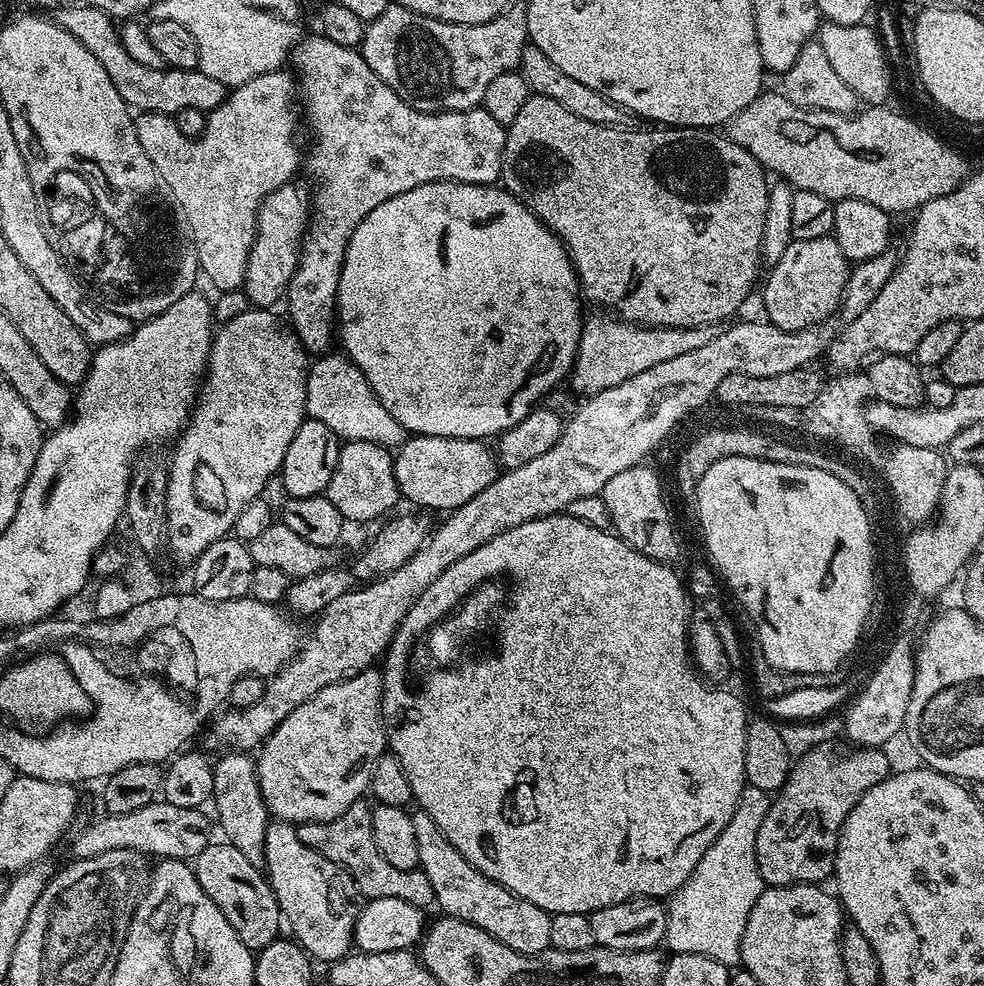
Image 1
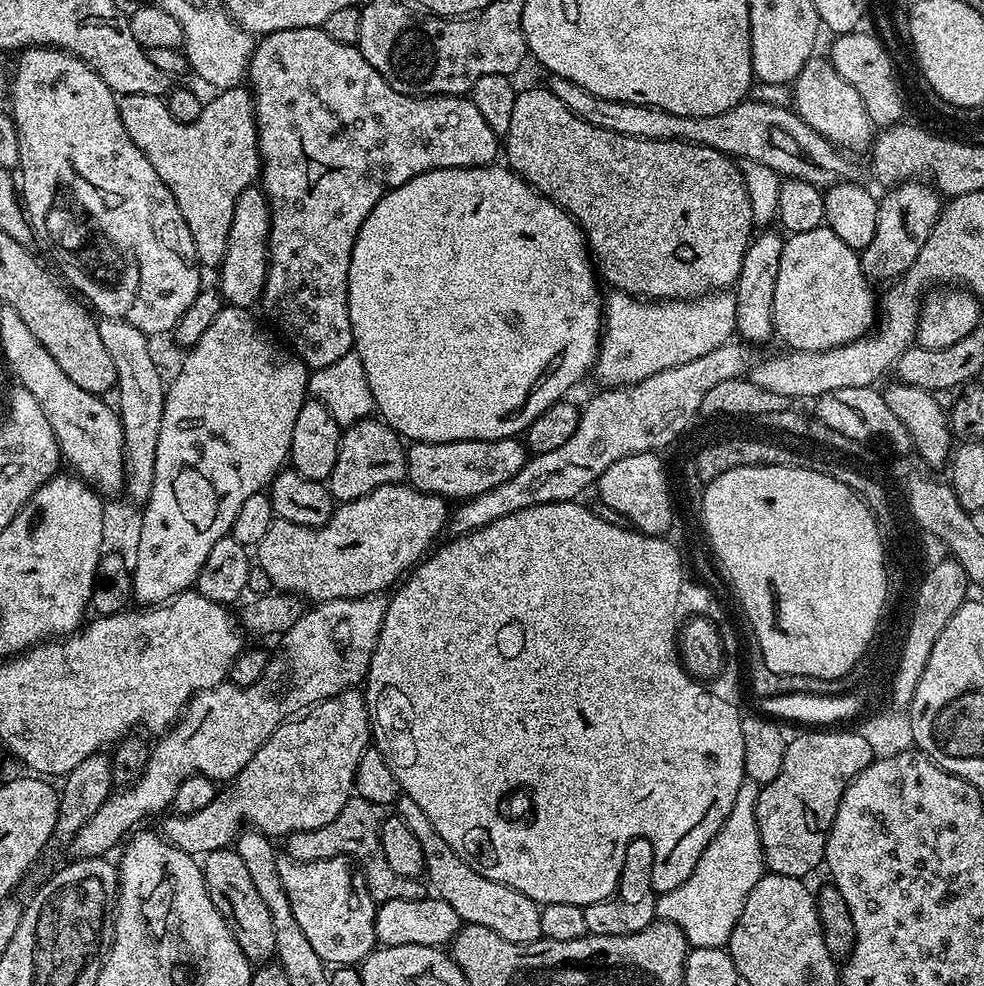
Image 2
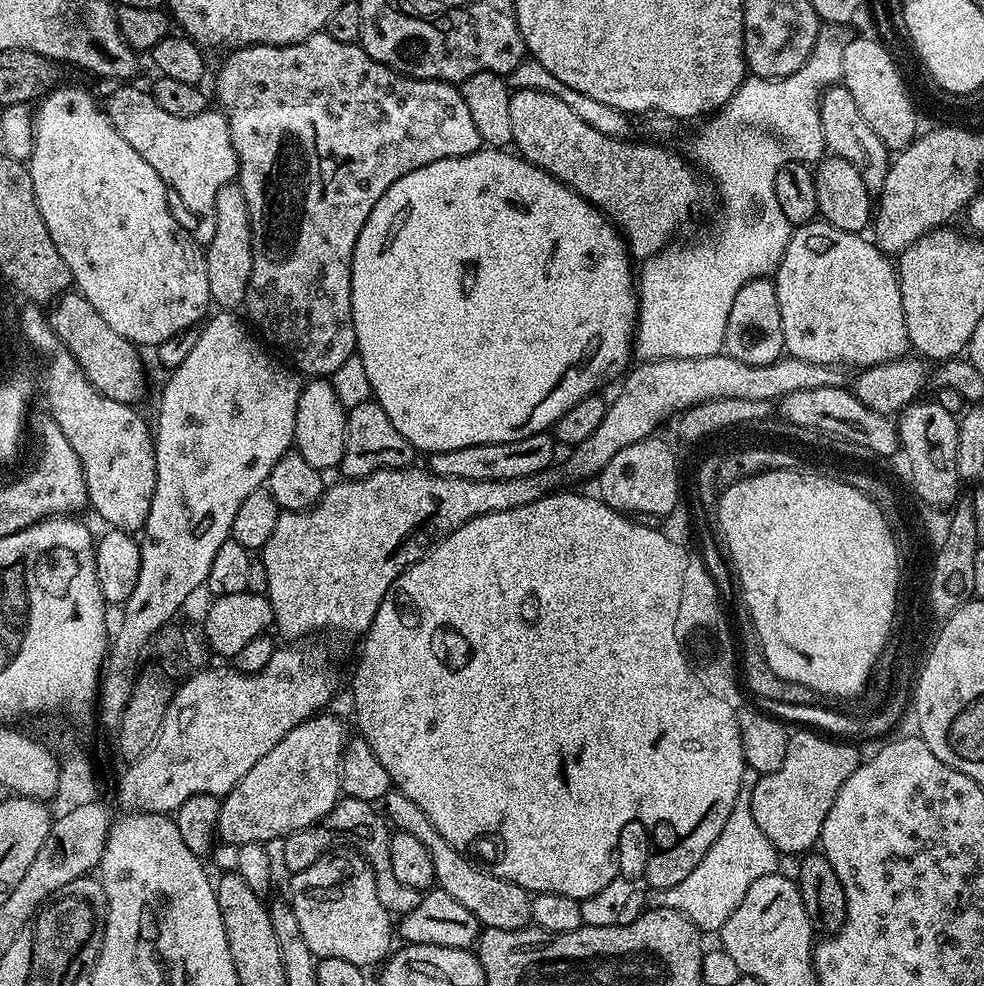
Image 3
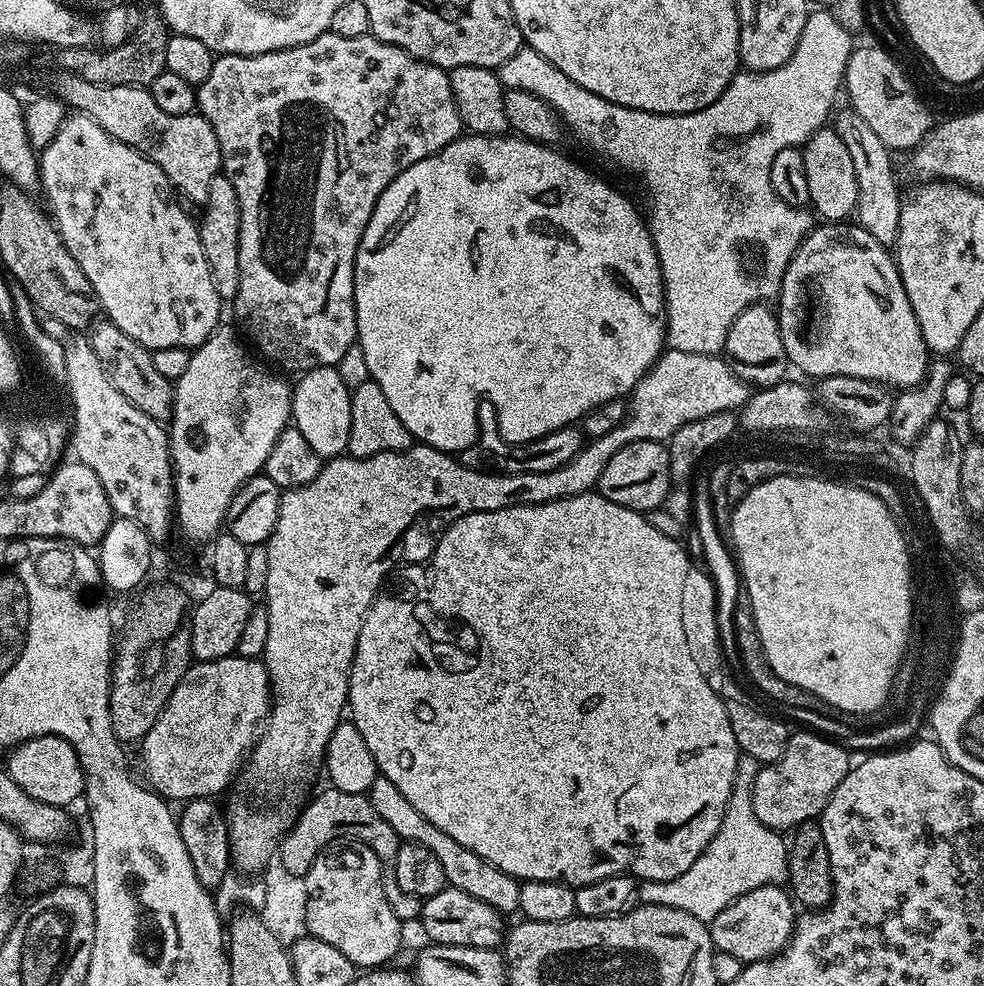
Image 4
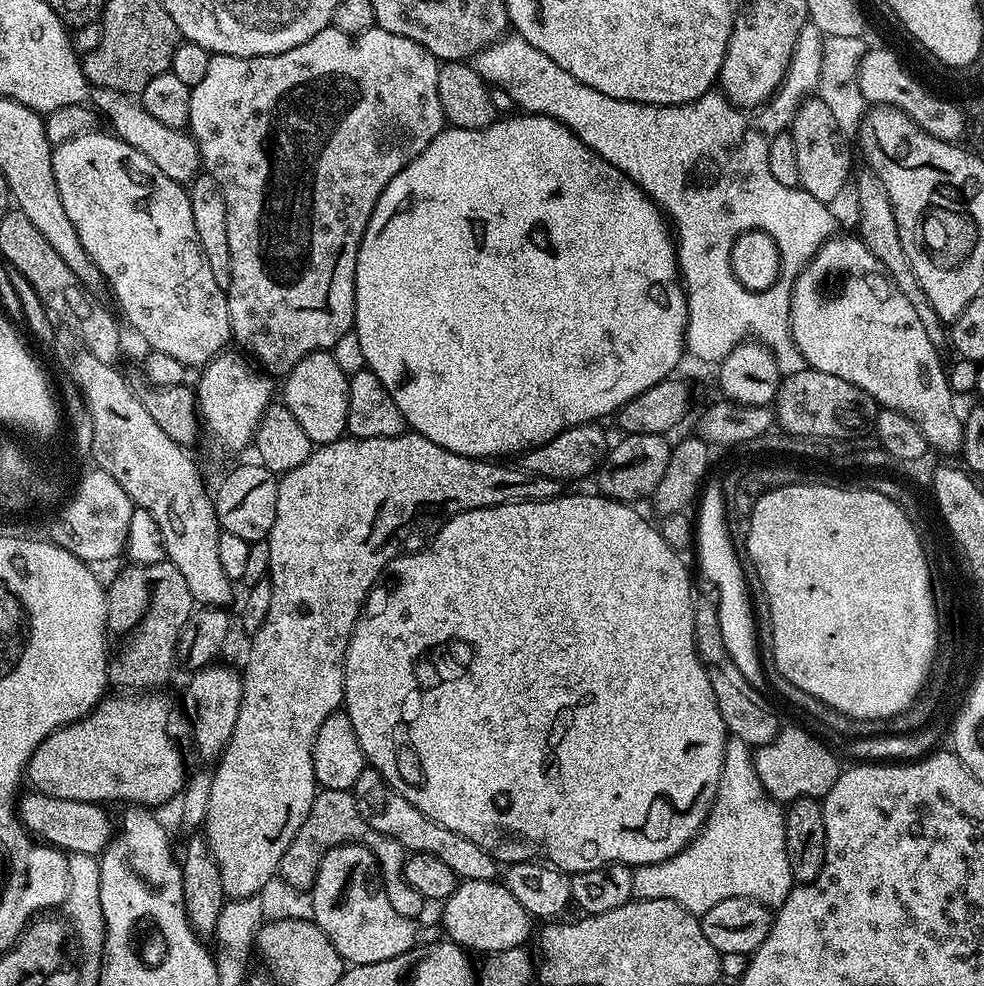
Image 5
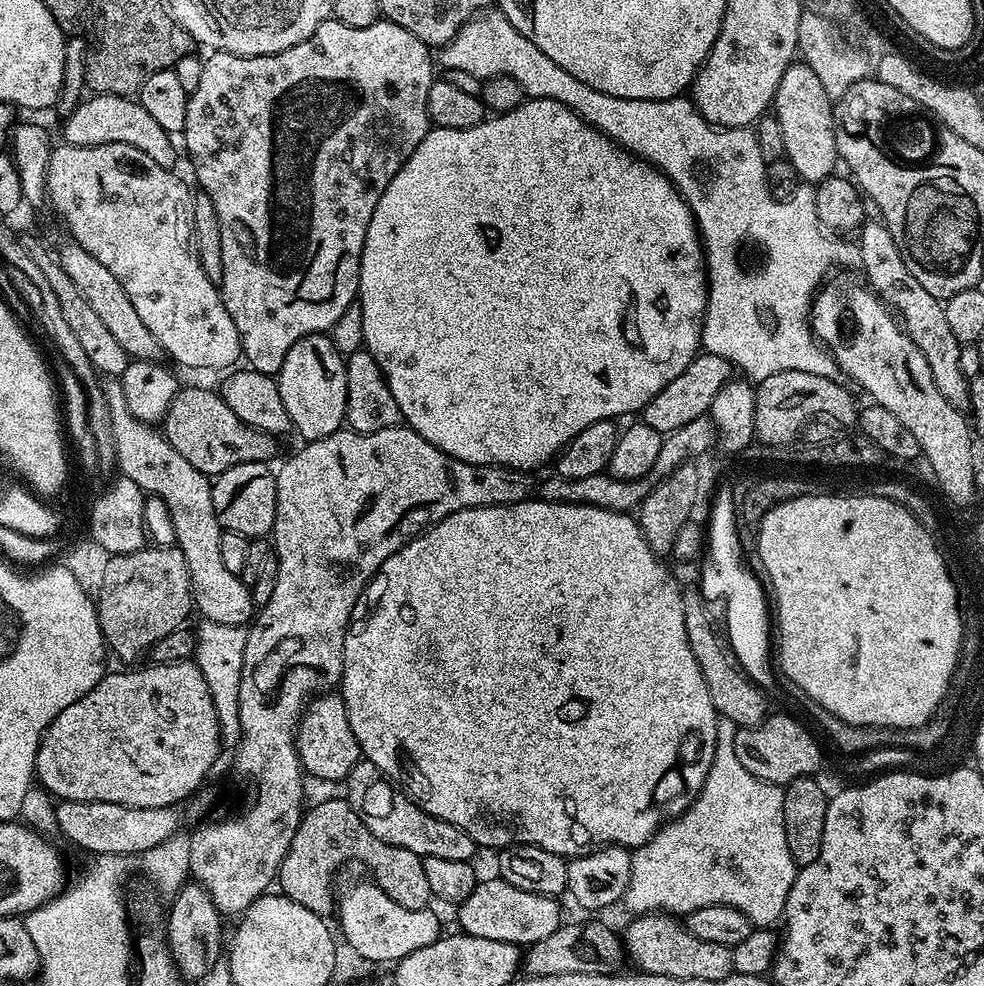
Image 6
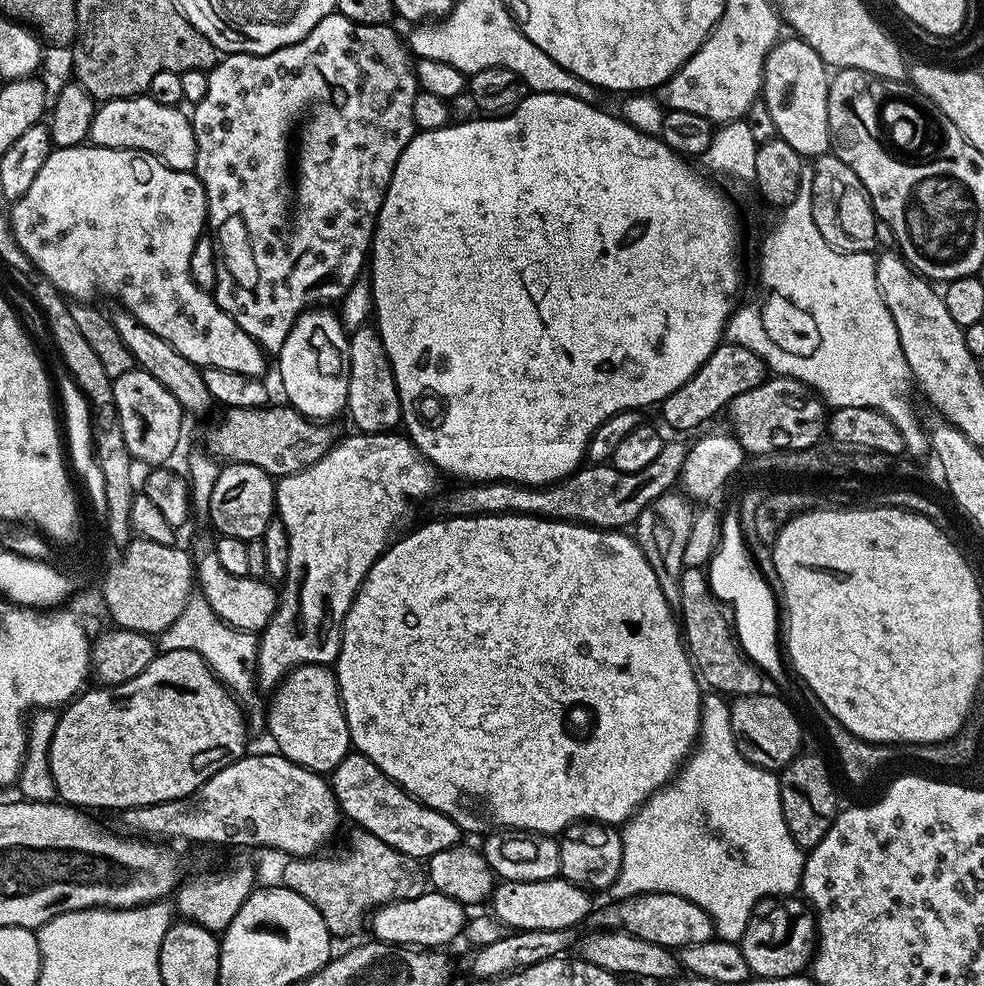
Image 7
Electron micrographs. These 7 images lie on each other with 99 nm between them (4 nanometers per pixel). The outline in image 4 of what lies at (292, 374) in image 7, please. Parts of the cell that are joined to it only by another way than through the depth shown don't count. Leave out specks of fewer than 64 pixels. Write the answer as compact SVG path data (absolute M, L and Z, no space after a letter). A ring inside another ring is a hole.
M335 366L315 368L303 373L292 388L291 423L306 437L306 442L314 449L314 454L322 458L343 456L350 442L350 402L352 394L342 382Z

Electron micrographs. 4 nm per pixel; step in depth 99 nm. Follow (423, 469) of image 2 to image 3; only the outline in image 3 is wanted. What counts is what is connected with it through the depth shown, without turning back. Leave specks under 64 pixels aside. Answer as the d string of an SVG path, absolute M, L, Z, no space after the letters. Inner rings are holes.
M539 432L530 438L505 444L479 444L466 446L462 450L433 452L427 457L426 467L429 472L450 478L463 480L505 480L522 478L535 472L542 472L553 467L552 459L556 456L558 445L548 432Z

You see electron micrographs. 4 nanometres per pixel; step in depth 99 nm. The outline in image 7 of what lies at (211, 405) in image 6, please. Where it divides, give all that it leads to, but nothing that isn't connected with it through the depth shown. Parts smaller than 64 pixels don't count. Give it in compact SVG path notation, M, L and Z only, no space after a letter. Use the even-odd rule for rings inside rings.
M283 406L284 408L272 407L227 409L223 413L225 416L217 424L210 425L208 433L204 436L205 442L208 443L207 451L221 461L229 464L258 466L262 470L266 470L268 476L279 478L294 474L298 470L306 470L306 466L310 466L331 450L334 437L332 437L331 430L328 429L331 427L327 423L307 420L301 412L297 412L291 406Z

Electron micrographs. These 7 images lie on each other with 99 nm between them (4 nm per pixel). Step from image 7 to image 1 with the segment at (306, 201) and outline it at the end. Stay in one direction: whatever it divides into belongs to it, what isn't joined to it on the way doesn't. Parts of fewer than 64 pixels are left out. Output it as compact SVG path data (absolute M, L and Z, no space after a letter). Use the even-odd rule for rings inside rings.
M313 34L309 40L307 38L301 39L296 44L291 51L290 68L293 73L298 74L298 96L302 101L303 115L304 112L308 115L308 128L312 131L312 149L309 152L307 149L306 152L306 172L308 168L309 174L316 179L317 188L316 196L314 192L314 197L310 202L310 223L300 245L300 261L288 283L286 305L288 304L289 317L287 316L287 319L290 321L292 331L295 332L301 344L304 345L309 353L324 354L331 349L328 347L331 346L332 340L334 344L334 333L338 328L338 309L336 307L338 282L342 274L348 243L354 234L354 230L362 222L362 218L366 218L370 214L370 210L374 210L374 206L382 206L382 202L386 202L398 194L406 194L406 190L414 190L414 186L422 186L426 182L453 180L454 182L466 182L467 184L495 185L500 180L500 171L502 170L506 128L505 125L494 122L494 118L490 118L490 114L482 106L471 108L465 112L423 112L422 110L414 110L409 104L402 102L402 98L398 98L398 94L394 94L394 90L390 90L390 86L386 86L386 82L382 82L382 78L378 78L378 74L374 74L374 70L370 70L363 51L347 48L346 46L338 46L338 42L330 42L325 36L319 34Z

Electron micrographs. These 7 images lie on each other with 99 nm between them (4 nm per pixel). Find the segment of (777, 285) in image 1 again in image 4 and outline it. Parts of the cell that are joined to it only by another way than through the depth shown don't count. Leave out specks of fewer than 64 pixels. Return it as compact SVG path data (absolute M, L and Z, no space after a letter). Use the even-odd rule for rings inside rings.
M824 222L813 227L808 236L800 243L798 250L793 254L792 261L786 266L786 274L782 278L780 295L778 297L778 319L780 333L782 334L782 346L786 346L789 365L808 376L823 378L826 376L849 376L850 378L862 378L863 380L875 380L881 386L887 386L892 390L911 389L925 381L930 363L930 353L926 342L922 338L922 330L918 326L918 318L914 318L914 310L910 306L910 298L906 298L906 290L902 286L900 272L896 269L893 253L885 245L874 238L874 234L861 228L856 222Z

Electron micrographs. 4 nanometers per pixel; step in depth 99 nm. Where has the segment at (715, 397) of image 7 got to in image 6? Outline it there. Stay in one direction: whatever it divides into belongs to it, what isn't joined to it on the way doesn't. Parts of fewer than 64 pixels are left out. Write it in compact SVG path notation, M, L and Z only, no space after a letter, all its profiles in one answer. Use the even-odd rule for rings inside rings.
M701 351L692 359L690 366L686 366L686 370L682 370L682 374L678 374L678 378L670 382L670 386L662 386L662 390L658 390L658 394L654 394L650 402L646 402L642 409L642 422L662 434L667 434L678 430L678 426L686 426L686 422L694 422L694 418L709 415L714 394L718 394L721 386L733 379L733 376L732 363L726 358L718 358L718 354Z

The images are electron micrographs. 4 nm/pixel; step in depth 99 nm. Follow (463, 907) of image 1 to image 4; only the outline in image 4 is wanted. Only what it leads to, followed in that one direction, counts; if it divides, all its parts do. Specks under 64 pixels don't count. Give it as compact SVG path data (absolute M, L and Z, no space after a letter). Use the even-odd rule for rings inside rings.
M377 775L366 795L370 806L374 806L375 812L393 828L394 834L398 834L401 841L426 846L426 850L430 850L430 854L434 854L434 858L442 862L442 870L446 870L446 878L451 887L470 894L470 898L478 898L478 902L486 902L495 912L501 914L509 914L508 912L512 911L515 913L519 909L521 881L490 866L490 862L478 858L474 850L466 850L466 846L454 842L450 834L442 834L442 830L438 830L434 822L426 822L426 818L422 818L422 814L418 814L418 810L414 810L414 806L406 802L402 790L398 790L398 786L390 782L390 778Z

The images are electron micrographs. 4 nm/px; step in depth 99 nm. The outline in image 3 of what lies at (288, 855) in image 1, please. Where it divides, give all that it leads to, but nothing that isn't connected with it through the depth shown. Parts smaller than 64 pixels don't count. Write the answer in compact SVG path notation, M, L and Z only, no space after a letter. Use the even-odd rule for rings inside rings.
M356 850L336 851L320 856L318 862L306 866L304 872L291 873L290 903L294 918L298 918L306 946L310 946L320 960L343 958L368 970L371 964L379 965L387 960L393 951L394 920L386 906L382 906L380 885L367 859Z

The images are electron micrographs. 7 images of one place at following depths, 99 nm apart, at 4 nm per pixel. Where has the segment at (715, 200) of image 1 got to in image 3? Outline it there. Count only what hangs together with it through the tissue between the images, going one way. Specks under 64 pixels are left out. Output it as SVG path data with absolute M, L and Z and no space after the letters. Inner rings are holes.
M518 88L512 92L510 130L515 151L600 209L616 225L629 253L637 261L649 260L667 248L680 224L686 223L688 215L704 200L705 177L683 155L680 157L678 153L663 148L660 142L635 144L632 138L602 134L602 130L594 130L590 122L582 122L570 104L541 88Z

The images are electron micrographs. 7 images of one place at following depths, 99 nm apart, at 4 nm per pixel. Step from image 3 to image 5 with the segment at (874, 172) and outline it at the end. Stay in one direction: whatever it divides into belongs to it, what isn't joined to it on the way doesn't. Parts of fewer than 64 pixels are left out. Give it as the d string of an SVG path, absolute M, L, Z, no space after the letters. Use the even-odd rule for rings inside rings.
M864 170L864 173L858 176L855 177L854 188L856 184L856 204L860 207L860 229L858 229L860 241L867 246L870 254L874 254L874 258L884 268L888 279L896 283L898 290L902 290L906 298L910 298L910 306L914 306L918 318L922 318L922 326L926 326L926 334L930 342L938 346L943 345L943 340L944 343L946 340L945 325L930 306L922 286L918 286L918 278L914 278L914 270L910 270L910 258L906 258L902 238L898 238L898 222L894 222L894 210L890 206L890 198L882 182L878 182L878 178L870 170Z

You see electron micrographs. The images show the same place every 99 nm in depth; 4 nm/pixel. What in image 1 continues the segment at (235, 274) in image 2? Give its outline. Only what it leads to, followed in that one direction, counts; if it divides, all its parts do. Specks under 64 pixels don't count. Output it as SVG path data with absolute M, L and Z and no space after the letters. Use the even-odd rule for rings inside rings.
M289 182L271 192L256 212L256 237L242 285L251 307L275 309L275 304L285 299L288 283L300 261L300 245L310 223L310 196L294 185Z

